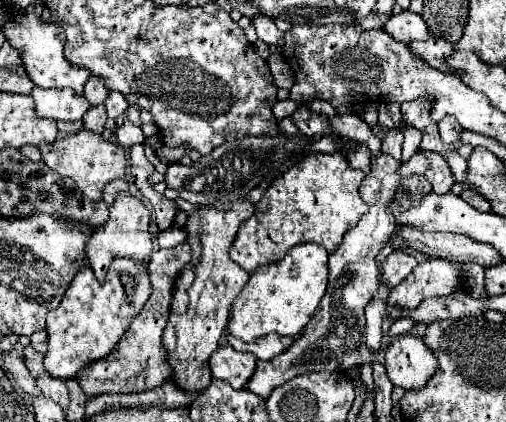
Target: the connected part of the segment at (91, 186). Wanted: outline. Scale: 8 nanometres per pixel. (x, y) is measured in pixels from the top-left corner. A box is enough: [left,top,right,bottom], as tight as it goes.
[38,130,126,200]

